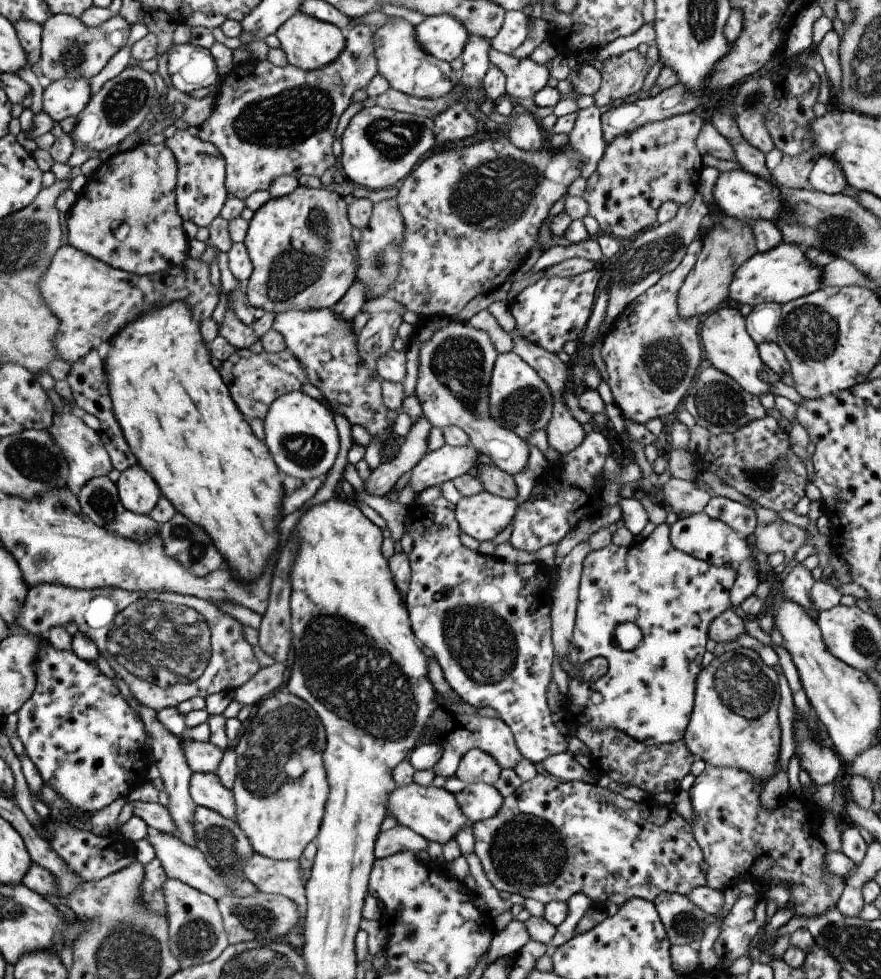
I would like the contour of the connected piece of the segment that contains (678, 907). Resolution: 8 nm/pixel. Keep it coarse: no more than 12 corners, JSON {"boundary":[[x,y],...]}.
{"boundary":[[688,895],[653,903],[672,945],[698,946],[709,914]]}

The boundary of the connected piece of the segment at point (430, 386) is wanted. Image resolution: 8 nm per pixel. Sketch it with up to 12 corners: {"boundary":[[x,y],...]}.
{"boundary":[[448,320],[419,350],[415,395],[510,476],[529,444],[490,414],[498,356],[485,330]]}

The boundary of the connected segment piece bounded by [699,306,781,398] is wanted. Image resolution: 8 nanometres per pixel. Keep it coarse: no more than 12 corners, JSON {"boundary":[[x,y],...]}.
{"boundary":[[724,306],[700,324],[705,364],[751,395],[781,378],[759,357],[738,308]]}

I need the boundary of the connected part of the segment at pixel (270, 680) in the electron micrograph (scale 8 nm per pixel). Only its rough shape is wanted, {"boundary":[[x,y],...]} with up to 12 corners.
{"boundary":[[284,664],[259,667],[234,700],[251,707],[284,684]]}

